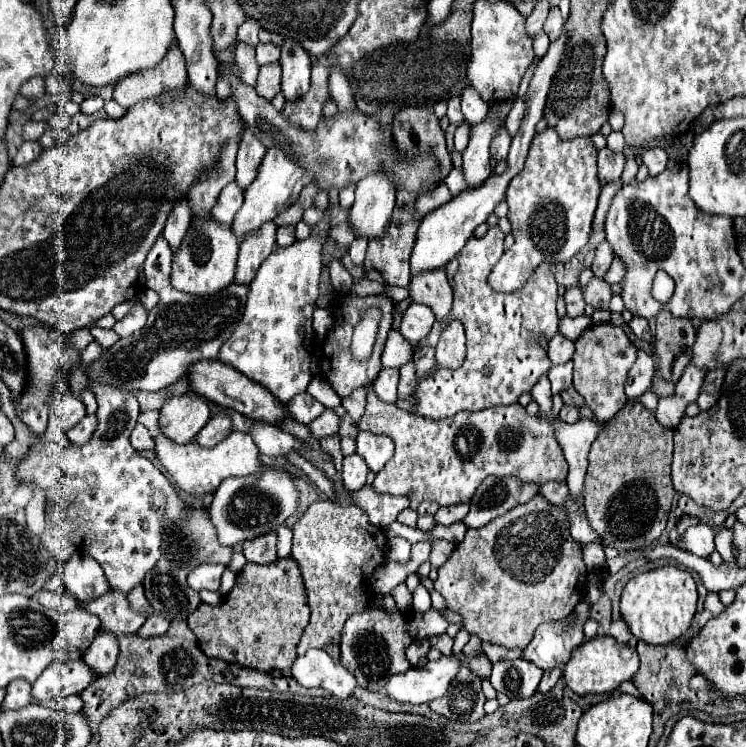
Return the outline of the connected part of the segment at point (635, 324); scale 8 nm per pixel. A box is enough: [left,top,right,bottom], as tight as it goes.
[630,317,650,341]

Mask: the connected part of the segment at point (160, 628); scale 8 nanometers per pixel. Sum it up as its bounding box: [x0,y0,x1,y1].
[138,613,168,637]

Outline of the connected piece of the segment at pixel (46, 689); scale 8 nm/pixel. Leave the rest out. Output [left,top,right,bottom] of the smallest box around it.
[32,659,96,703]

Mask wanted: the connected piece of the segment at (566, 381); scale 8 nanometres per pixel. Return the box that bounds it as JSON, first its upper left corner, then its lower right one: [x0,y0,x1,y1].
[548,363,572,393]

